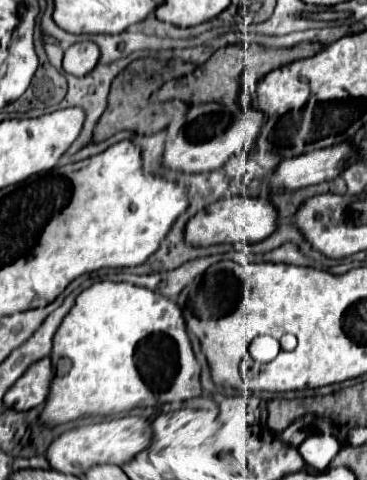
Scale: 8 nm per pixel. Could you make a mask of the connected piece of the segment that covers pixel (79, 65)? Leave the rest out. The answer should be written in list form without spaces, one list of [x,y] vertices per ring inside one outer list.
[[[83,40],[65,50],[63,68],[69,74],[83,76],[91,72],[97,66],[97,62],[99,62],[99,46],[91,40]]]

